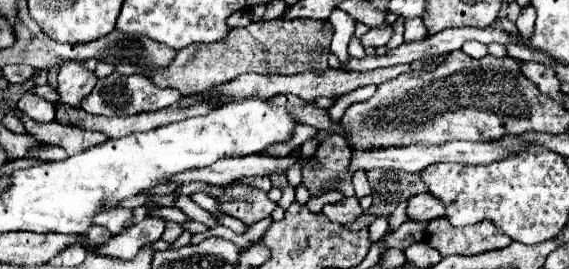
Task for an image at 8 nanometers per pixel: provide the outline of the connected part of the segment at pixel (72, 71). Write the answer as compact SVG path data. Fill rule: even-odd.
M66 63L66 65L60 69L60 73L58 73L58 89L56 89L56 91L58 91L60 99L56 101L56 105L68 105L68 107L76 107L76 109L78 109L80 103L82 103L82 99L92 93L96 81L98 81L98 79L94 77L94 73L92 73L92 71L86 71L84 65L80 65L80 63Z

